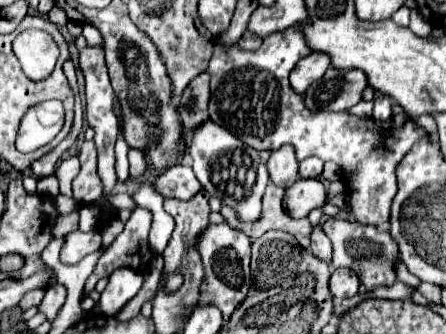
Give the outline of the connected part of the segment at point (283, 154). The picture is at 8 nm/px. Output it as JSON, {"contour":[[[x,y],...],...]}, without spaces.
{"contour":[[[281,146],[275,150],[267,162],[267,170],[275,186],[289,188],[299,178],[299,162],[293,146]]]}

